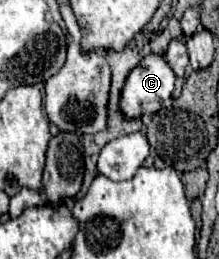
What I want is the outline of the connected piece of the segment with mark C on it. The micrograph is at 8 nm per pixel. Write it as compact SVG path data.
M146 56L130 72L120 98L120 108L126 118L154 114L170 100L174 90L174 72L164 56Z

